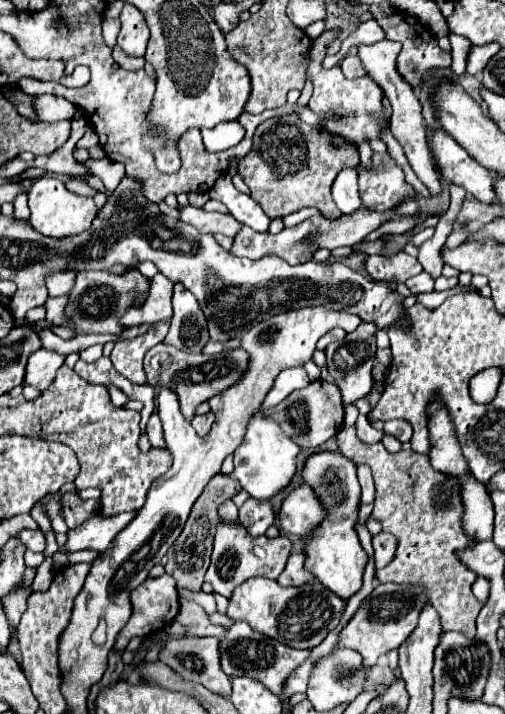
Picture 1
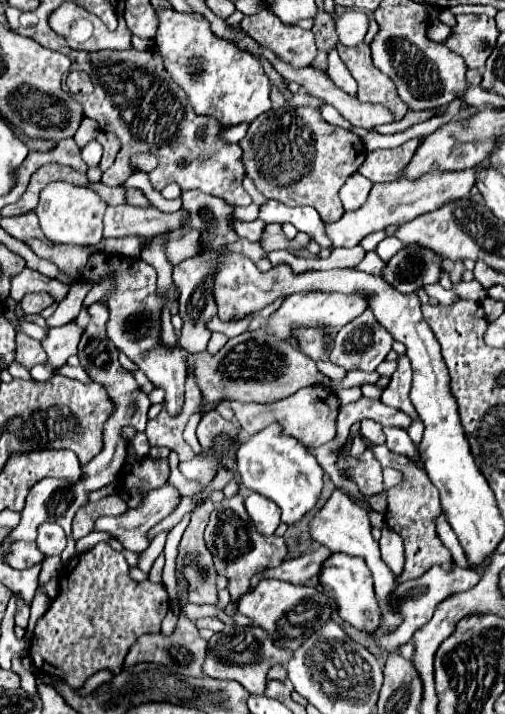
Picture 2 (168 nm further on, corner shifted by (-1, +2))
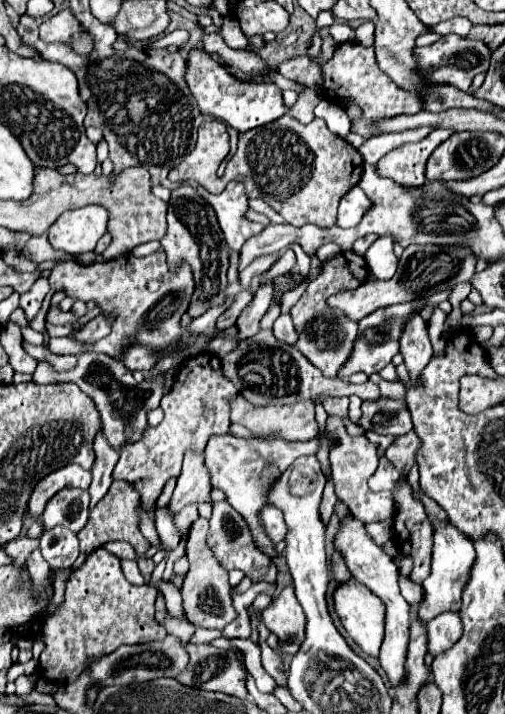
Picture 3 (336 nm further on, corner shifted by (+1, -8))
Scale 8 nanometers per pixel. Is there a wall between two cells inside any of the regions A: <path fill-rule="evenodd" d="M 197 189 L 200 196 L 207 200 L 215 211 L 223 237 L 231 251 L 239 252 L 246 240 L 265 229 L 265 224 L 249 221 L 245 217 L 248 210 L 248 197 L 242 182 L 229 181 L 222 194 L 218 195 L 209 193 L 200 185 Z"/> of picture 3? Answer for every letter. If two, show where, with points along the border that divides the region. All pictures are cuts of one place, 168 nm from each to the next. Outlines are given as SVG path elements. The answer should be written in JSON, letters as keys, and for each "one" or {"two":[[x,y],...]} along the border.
{"A":"one"}

